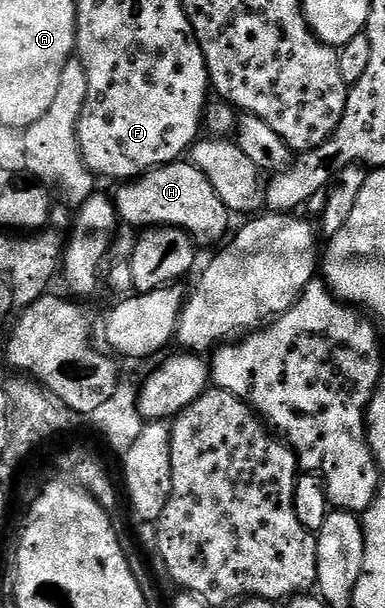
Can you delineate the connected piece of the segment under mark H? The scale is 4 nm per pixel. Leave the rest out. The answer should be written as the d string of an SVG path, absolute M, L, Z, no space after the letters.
M181 160L156 170L147 170L142 177L123 183L119 189L114 194L116 212L123 221L124 218L128 221L125 223L129 227L177 226L187 230L200 244L216 242L229 233L230 211L222 204L214 184L210 184L210 180L206 180L206 176L191 161Z

